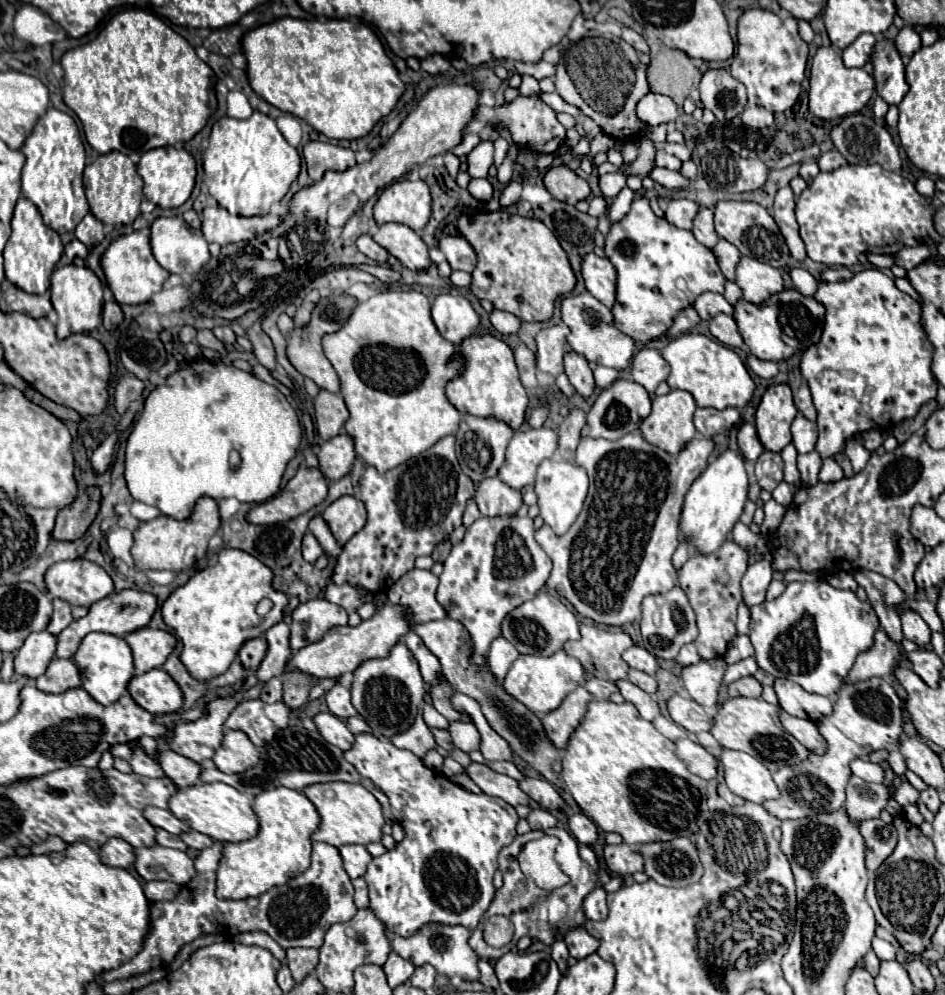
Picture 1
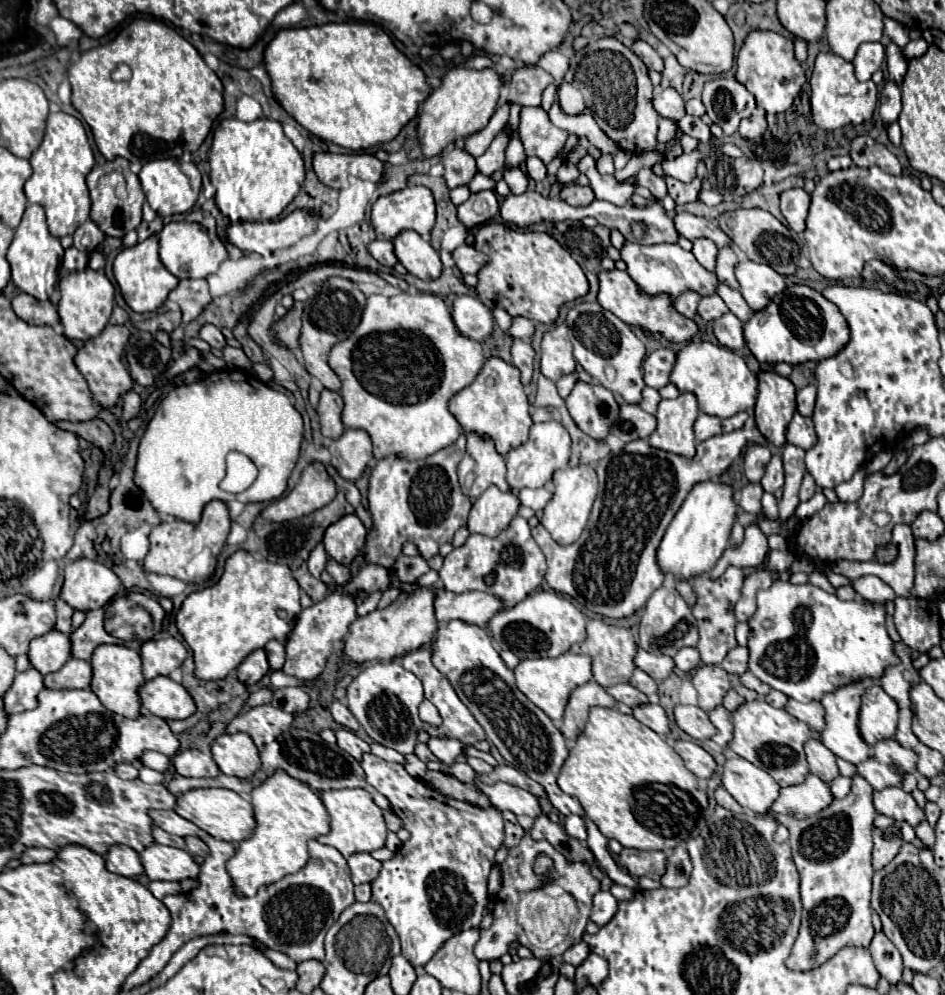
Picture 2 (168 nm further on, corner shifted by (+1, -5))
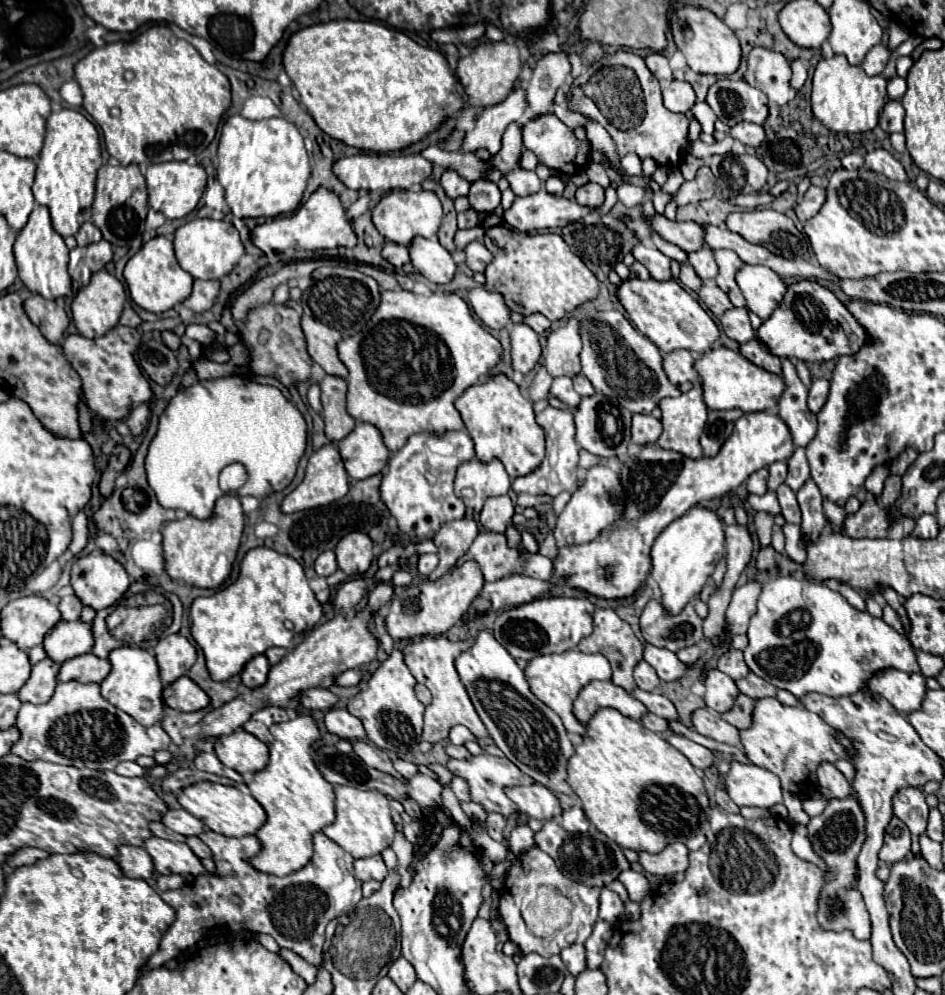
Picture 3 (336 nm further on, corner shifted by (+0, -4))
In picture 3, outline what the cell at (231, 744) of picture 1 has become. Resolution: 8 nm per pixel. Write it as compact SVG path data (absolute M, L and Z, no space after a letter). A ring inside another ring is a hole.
M235 730L229 736L215 740L215 754L227 766L245 772L259 772L267 766L269 746L245 730Z

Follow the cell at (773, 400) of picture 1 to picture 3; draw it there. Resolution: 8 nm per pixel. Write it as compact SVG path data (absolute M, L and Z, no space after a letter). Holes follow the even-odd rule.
M753 338L753 340L749 340L747 344L741 344L741 346L739 346L739 352L741 352L747 360L751 360L753 364L757 364L757 366L769 370L769 372L781 374L781 360L779 360L775 354L771 354L771 350L769 350L759 338Z

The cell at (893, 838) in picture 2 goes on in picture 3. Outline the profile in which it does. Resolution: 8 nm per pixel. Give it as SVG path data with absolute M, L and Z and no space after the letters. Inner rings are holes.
M893 816L885 830L885 844L879 852L879 860L887 864L899 862L909 854L909 850L911 850L911 832L899 818Z

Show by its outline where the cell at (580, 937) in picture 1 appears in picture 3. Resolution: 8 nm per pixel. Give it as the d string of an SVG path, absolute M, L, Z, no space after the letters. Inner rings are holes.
M571 944L571 946L567 946L567 948L561 950L559 956L561 956L561 960L567 966L567 970L573 976L581 974L587 968L587 964L585 964L585 946L583 944Z

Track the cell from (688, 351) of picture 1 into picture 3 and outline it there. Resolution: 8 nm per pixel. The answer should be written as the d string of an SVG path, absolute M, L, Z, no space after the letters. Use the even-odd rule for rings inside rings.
M715 346L709 352L705 352L703 358L695 362L695 368L701 376L705 392L703 398L709 410L731 410L731 408L741 408L743 412L773 410L785 390L785 380L781 374L773 374L751 364L747 358L743 358L739 352L729 350L727 346Z

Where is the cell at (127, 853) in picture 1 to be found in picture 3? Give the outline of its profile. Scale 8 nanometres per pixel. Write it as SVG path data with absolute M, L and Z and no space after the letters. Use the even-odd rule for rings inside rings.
M119 846L119 866L129 878L147 880L153 876L153 860L145 848Z

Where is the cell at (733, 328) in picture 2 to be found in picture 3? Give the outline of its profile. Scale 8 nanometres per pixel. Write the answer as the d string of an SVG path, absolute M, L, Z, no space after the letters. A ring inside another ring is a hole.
M731 308L721 316L721 326L725 330L725 334L733 340L737 340L739 344L749 342L751 338L755 338L755 330L751 328L749 322L749 310L747 308Z

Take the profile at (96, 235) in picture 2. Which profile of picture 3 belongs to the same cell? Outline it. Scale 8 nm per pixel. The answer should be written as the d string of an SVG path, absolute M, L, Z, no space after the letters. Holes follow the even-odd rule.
M85 222L79 232L77 232L77 244L79 246L87 246L87 244L93 244L93 242L99 242L101 240L101 232L99 228L93 224L93 222Z

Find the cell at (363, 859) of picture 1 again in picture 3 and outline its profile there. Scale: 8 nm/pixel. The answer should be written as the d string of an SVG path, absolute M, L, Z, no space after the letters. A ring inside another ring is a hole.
M377 854L377 856L371 856L371 858L359 858L355 860L355 878L361 880L361 882L367 882L367 880L385 880L385 876L389 874L383 858Z

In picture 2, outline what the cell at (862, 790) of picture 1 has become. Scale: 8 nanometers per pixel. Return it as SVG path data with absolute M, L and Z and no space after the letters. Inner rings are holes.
M900 787L882 789L882 793L874 791L874 807L876 813L894 817L898 823L908 821L912 827L916 827L924 819L924 811L918 809L912 795L902 791Z

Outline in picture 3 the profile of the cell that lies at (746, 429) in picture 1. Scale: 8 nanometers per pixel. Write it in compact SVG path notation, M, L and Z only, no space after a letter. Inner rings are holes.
M767 468L753 472L753 474L747 478L747 490L749 490L751 494L763 496L763 494L767 492L767 476L769 476Z

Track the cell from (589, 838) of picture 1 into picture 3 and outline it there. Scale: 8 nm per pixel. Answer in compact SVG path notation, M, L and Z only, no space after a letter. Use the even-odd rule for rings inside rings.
M573 806L573 808L563 812L561 826L569 832L587 832L589 830L589 820L587 820L585 812L579 806Z

